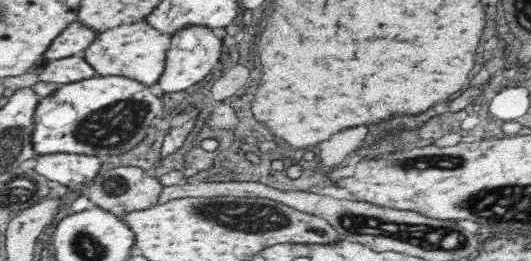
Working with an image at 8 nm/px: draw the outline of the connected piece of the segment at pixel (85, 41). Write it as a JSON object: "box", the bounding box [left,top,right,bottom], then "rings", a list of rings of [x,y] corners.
{"box":[43,21,97,61],"rings":[[[74,21],[68,25],[44,51],[43,58],[49,61],[81,55],[95,41],[97,33]]]}

